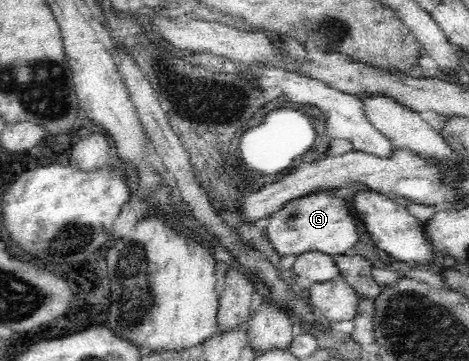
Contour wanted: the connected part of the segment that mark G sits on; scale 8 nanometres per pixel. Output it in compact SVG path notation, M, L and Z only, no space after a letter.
M338 187L312 189L310 192L302 193L300 196L287 200L282 208L273 212L266 224L266 232L276 249L284 255L299 255L309 250L320 250L333 255L351 253L360 240L358 224L362 223L358 218L358 213L354 212L354 203L352 202L346 196L338 196Z

